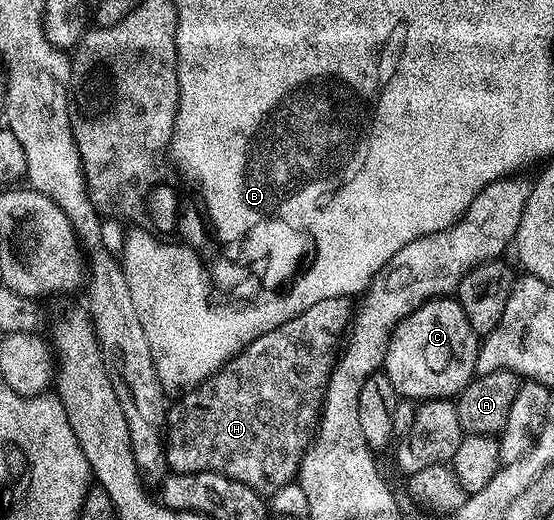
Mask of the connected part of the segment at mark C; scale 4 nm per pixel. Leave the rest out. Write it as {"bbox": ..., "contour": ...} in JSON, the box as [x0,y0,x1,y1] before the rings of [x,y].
{"bbox":[382,298,480,401],"contour":[[[458,298],[430,299],[393,329],[382,370],[389,377],[396,396],[412,401],[454,400],[477,374],[475,362],[480,342]]]}

